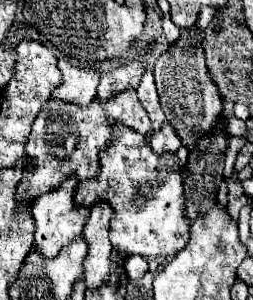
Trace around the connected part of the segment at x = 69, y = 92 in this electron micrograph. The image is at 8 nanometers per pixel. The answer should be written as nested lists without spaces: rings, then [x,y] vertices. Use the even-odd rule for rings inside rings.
[[[58,62],[62,72],[62,84],[52,92],[52,98],[72,102],[78,106],[88,106],[96,98],[96,86],[100,80],[100,72],[94,68],[74,66],[70,62]]]

